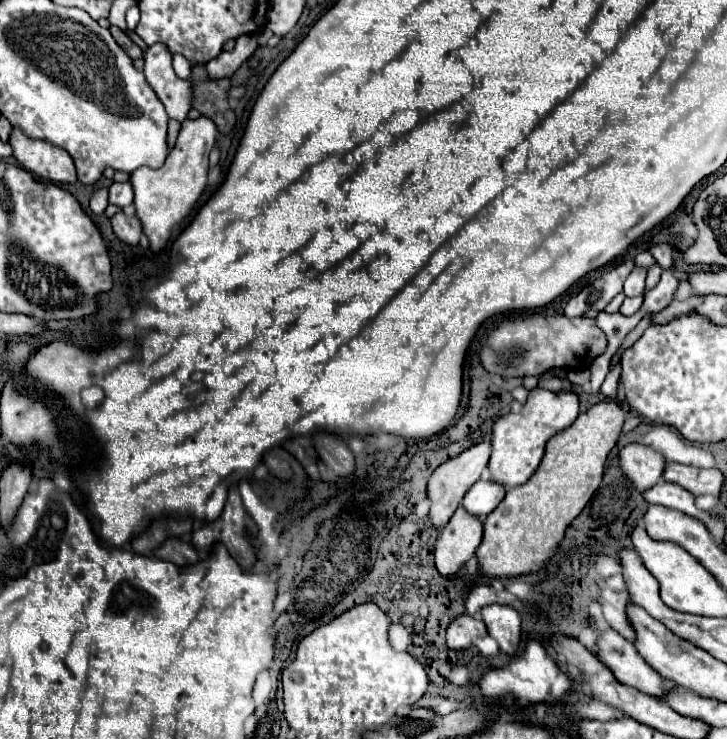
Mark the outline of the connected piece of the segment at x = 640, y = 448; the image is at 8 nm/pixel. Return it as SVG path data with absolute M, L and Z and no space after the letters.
M630 443L620 451L620 465L626 477L634 481L634 487L644 493L662 479L666 459L660 451L644 443Z

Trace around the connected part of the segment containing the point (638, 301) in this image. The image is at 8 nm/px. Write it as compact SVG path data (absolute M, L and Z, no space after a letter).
M638 295L638 297L626 297L622 307L620 307L620 313L622 315L632 315L632 313L636 313L640 309L640 305L642 305L642 295Z

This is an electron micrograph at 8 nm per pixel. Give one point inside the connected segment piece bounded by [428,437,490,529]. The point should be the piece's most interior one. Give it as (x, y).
(447, 485)

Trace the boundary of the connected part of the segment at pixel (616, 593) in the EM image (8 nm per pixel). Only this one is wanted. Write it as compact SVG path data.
M614 575L606 581L606 587L600 591L600 603L602 603L602 611L604 617L608 619L608 623L612 625L614 631L618 631L622 637L634 641L634 629L630 627L630 619L626 617L626 607L632 603L628 587L624 583L622 575Z

